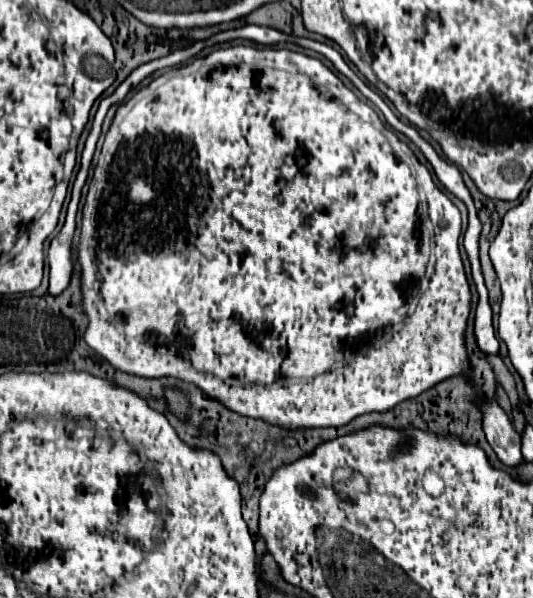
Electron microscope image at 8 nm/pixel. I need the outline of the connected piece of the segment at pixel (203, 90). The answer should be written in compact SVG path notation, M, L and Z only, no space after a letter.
M243 44L220 48L212 52L210 56L196 57L180 68L172 68L170 72L154 78L148 86L136 91L126 103L119 105L115 113L106 133L98 164L94 168L94 176L92 176L90 190L86 194L86 202L82 210L78 264L82 268L80 270L82 308L84 308L84 314L88 316L88 328L84 332L86 344L90 344L94 352L104 356L116 370L136 374L136 376L146 376L146 378L172 376L172 378L190 382L198 386L206 396L220 400L220 404L224 404L228 410L240 412L242 416L268 420L268 424L282 424L282 428L342 426L342 424L348 424L352 418L366 412L386 412L394 408L396 404L400 404L402 400L414 398L422 394L424 390L432 388L432 384L438 384L440 380L448 380L448 376L466 376L466 380L472 380L470 378L472 364L468 364L468 350L466 350L466 326L470 316L472 294L470 294L470 284L468 284L466 270L460 258L460 248L458 248L458 238L462 232L460 210L434 183L429 169L418 162L414 152L396 136L395 131L386 125L371 104L362 102L319 59L286 48L273 49L265 46L263 49Z

